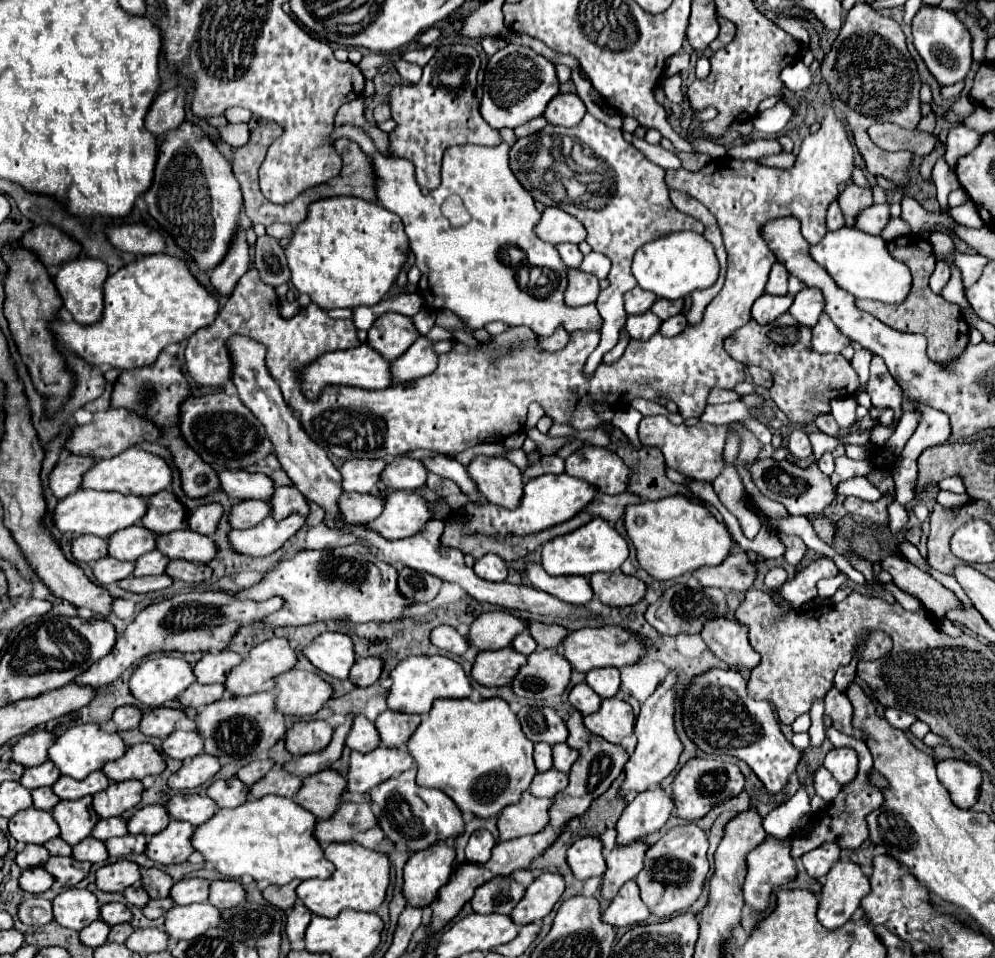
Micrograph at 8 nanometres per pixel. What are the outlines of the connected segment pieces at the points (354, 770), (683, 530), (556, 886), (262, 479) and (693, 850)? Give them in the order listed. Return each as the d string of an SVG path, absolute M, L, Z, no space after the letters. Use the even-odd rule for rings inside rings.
M378 747L370 753L352 751L350 769L346 775L346 791L348 793L366 793L382 781L404 773L410 769L414 759L400 749Z
M684 495L628 505L624 513L624 529L636 549L638 563L658 581L676 579L704 565L718 565L728 557L732 547L726 525L718 523L704 505L694 503Z
M542 873L526 889L522 901L512 909L510 919L520 927L540 921L552 911L562 893L564 893L564 879L558 873Z
M218 471L220 489L226 491L228 497L244 501L244 499L270 499L274 493L274 483L262 473L248 473L248 471Z
M694 823L670 829L658 843L648 847L644 857L644 869L636 875L634 881L638 883L640 897L648 905L652 915L660 919L676 917L686 913L696 903L696 899L704 889L704 881L710 869L706 851L708 851L708 837ZM674 859L678 859L688 869L674 869Z

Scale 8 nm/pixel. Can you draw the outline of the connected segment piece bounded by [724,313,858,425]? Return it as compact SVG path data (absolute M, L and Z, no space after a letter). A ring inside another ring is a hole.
M784 313L780 319L768 325L760 325L750 319L746 325L724 339L724 349L732 359L774 373L770 397L778 405L778 409L790 419L790 423L798 425L814 423L818 415L830 413L830 401L834 397L848 397L854 395L854 391L858 389L858 375L852 365L842 355L816 353L808 341L810 338L811 329L798 327L792 315ZM800 333L803 337L800 337Z

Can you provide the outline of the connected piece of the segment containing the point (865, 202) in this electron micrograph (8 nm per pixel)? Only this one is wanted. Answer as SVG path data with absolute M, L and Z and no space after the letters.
M848 183L846 189L838 197L838 203L840 203L842 213L846 217L846 225L852 227L858 211L872 205L872 189L864 189L864 187L858 187L854 183Z

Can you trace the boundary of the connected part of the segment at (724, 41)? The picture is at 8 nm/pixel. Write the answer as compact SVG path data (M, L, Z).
M720 17L720 35L714 39L714 43L710 43L712 51L718 51L722 47L726 47L734 37L736 37L736 25L724 17Z

